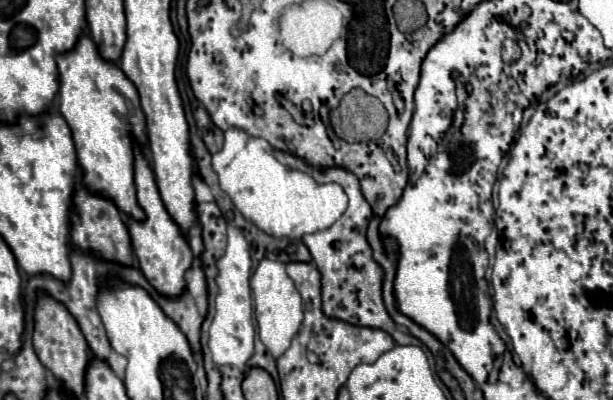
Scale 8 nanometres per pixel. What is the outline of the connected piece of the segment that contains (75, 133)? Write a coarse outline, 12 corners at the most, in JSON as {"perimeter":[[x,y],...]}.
{"perimeter":[[88,32],[58,56],[84,184],[136,220],[134,84]]}

